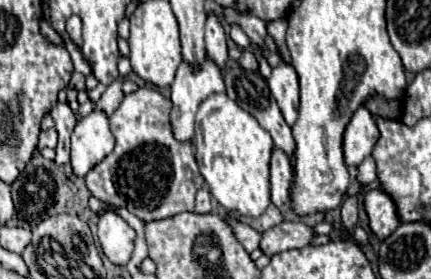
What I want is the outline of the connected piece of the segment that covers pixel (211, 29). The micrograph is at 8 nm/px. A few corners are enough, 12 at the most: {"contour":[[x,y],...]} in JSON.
{"contour":[[206,20],[206,52],[220,70],[228,62],[222,22]]}

